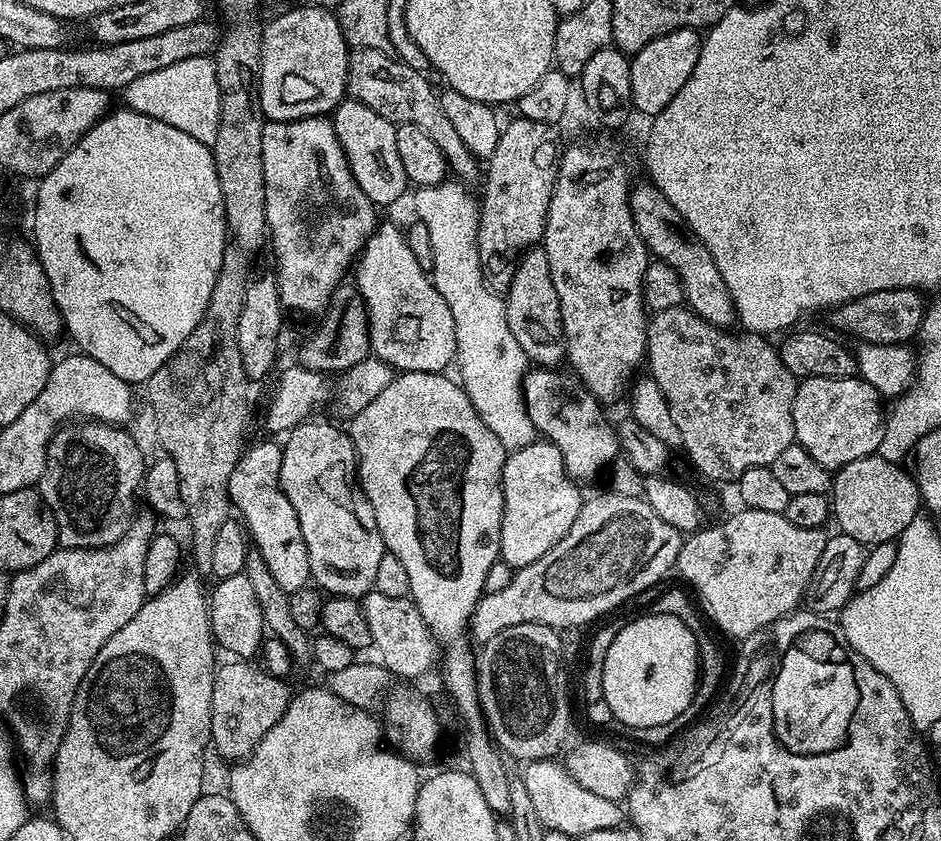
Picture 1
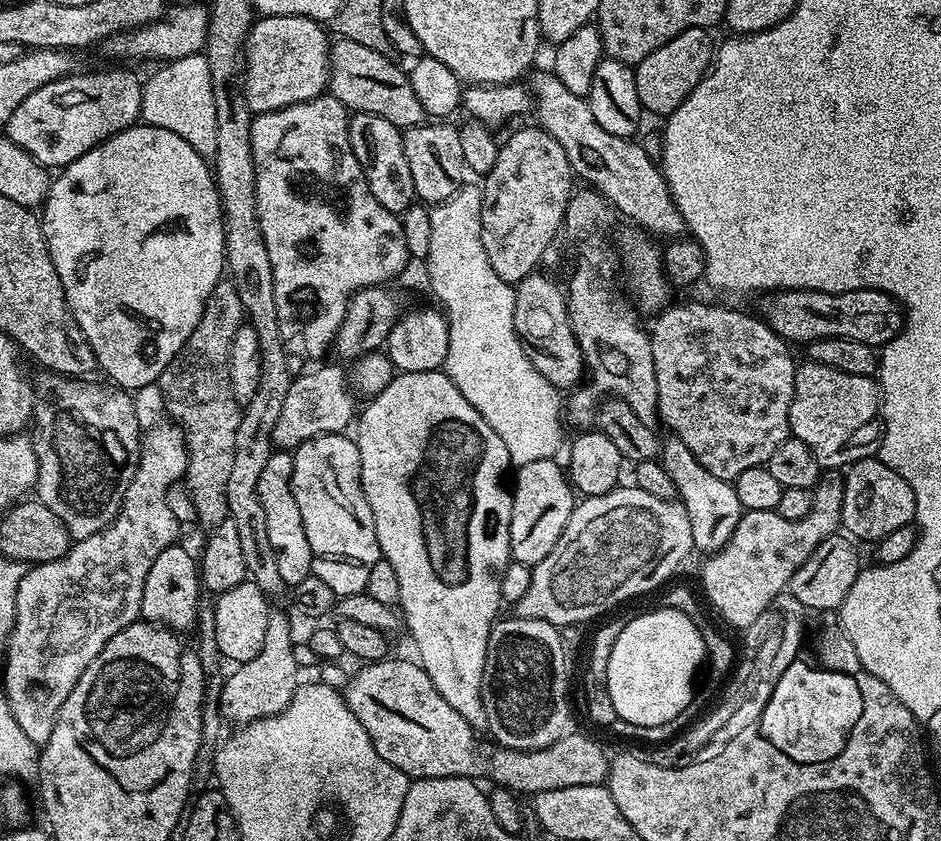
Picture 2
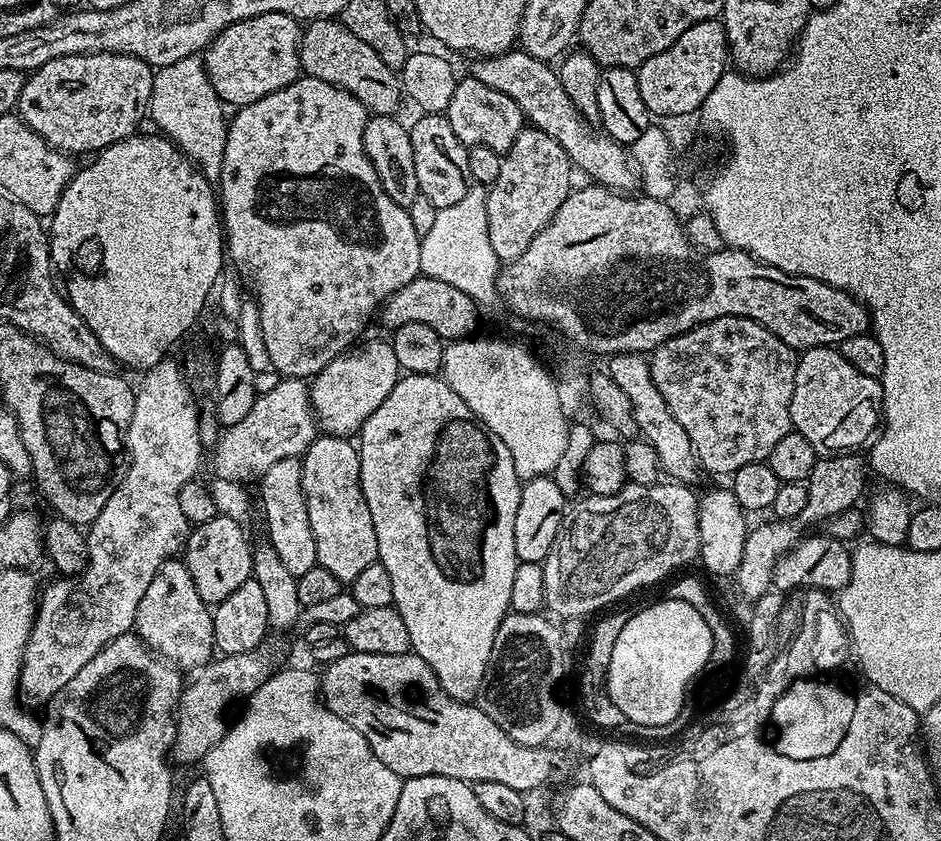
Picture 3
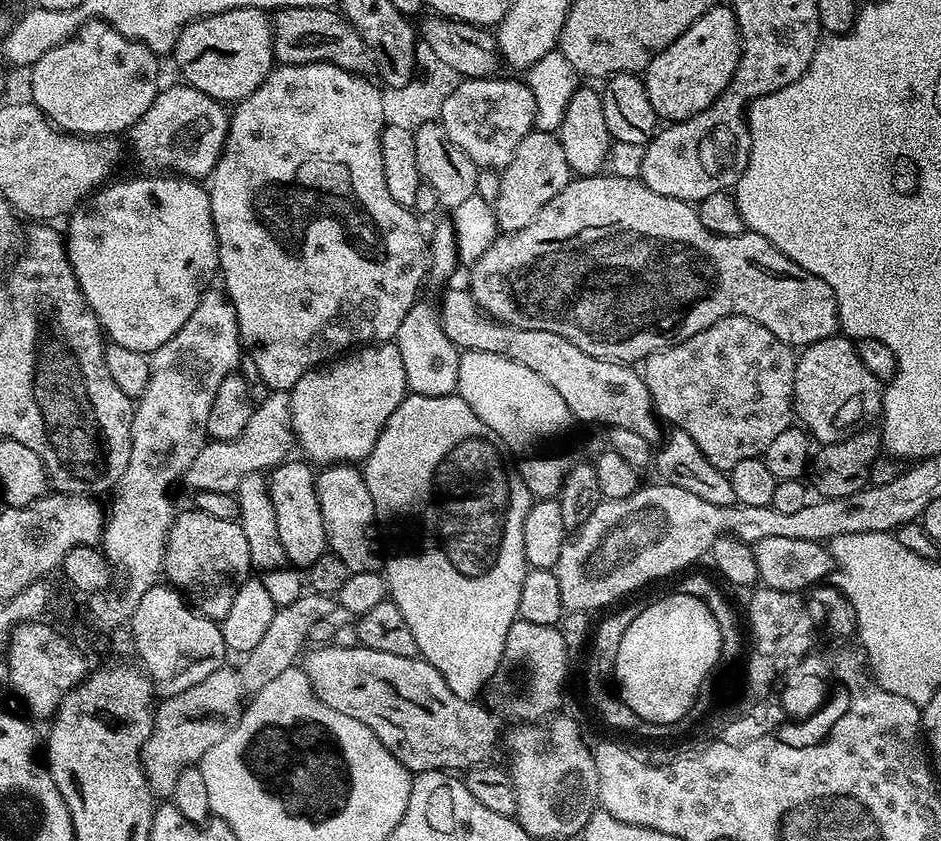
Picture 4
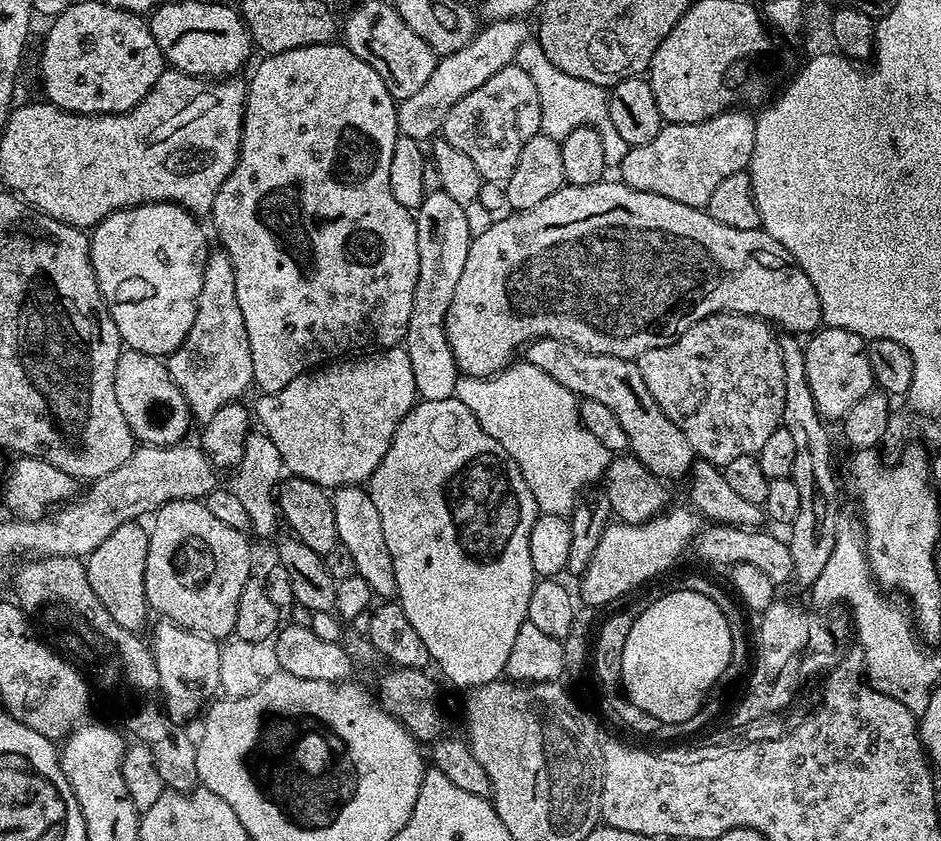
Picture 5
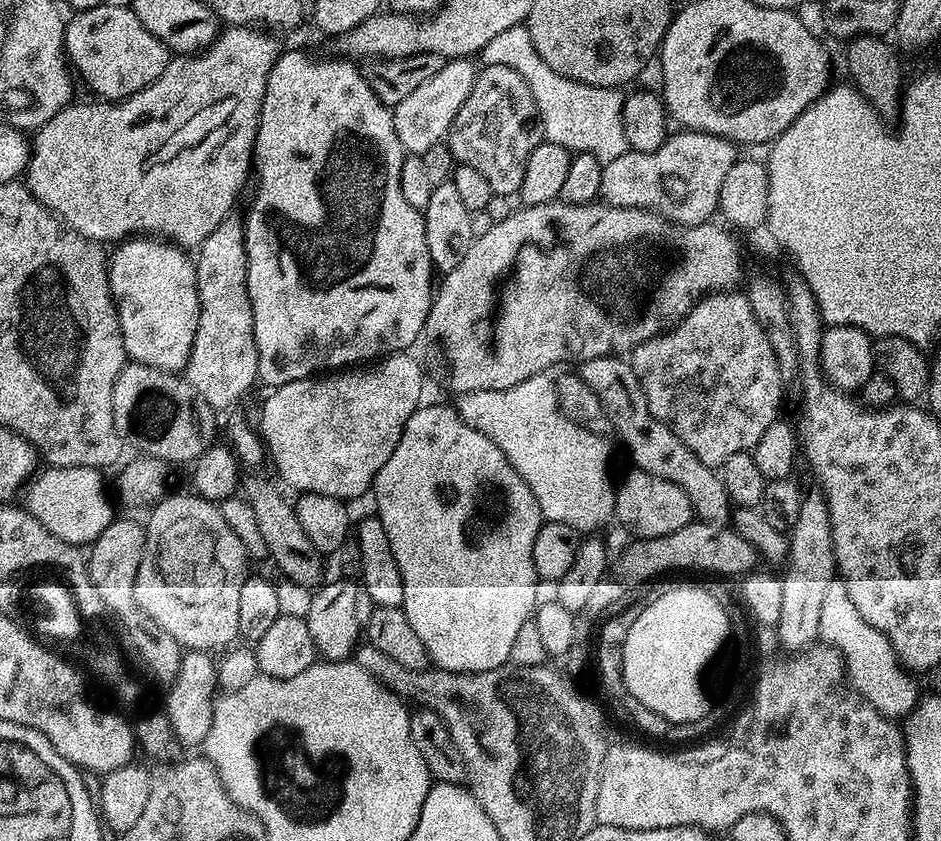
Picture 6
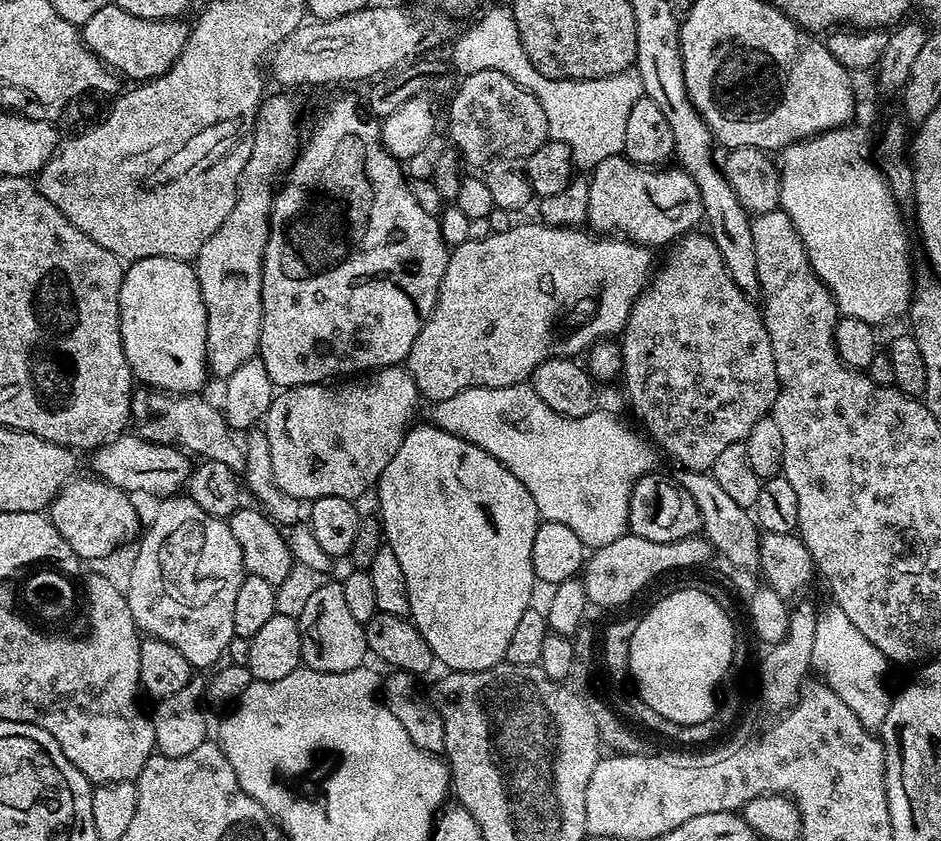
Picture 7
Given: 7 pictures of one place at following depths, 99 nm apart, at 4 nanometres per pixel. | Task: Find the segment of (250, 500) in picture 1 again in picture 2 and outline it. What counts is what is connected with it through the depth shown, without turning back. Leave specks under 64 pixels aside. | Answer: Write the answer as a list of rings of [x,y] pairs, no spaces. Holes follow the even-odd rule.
[[[276,450],[258,477],[258,498],[262,502],[262,510],[266,510],[266,534],[270,534],[270,546],[274,546],[274,559],[278,561],[278,570],[282,573],[282,582],[286,586],[295,586],[302,582],[302,578],[312,575],[310,541],[306,538],[302,513],[298,510],[298,502],[294,502],[292,493],[293,474],[292,452]]]

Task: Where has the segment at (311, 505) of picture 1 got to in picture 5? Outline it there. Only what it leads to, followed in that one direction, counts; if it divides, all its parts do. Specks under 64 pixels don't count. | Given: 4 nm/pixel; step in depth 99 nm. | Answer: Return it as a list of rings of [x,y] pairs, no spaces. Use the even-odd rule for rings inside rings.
[[[367,487],[338,488],[331,493],[331,498],[338,526],[338,541],[346,546],[346,550],[350,550],[356,575],[366,578],[377,597],[395,597],[394,561],[390,558],[390,550],[386,550],[386,538],[382,535],[382,518],[378,518],[378,510]]]

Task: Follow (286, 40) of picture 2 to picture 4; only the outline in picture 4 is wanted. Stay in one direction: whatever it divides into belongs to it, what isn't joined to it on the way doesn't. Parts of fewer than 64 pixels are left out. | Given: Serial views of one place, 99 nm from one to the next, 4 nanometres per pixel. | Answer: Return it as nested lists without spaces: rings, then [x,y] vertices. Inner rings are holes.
[[[235,8],[234,10],[226,10],[222,14],[214,14],[213,16],[204,16],[200,20],[192,20],[187,26],[180,30],[176,45],[173,46],[170,53],[171,59],[176,59],[176,68],[181,72],[183,83],[189,84],[191,88],[196,88],[202,94],[206,94],[210,98],[221,102],[239,102],[245,100],[250,94],[254,94],[254,90],[258,90],[258,86],[262,86],[262,82],[272,73],[276,55],[274,54],[274,46],[272,45],[272,22],[269,13],[263,8]]]

